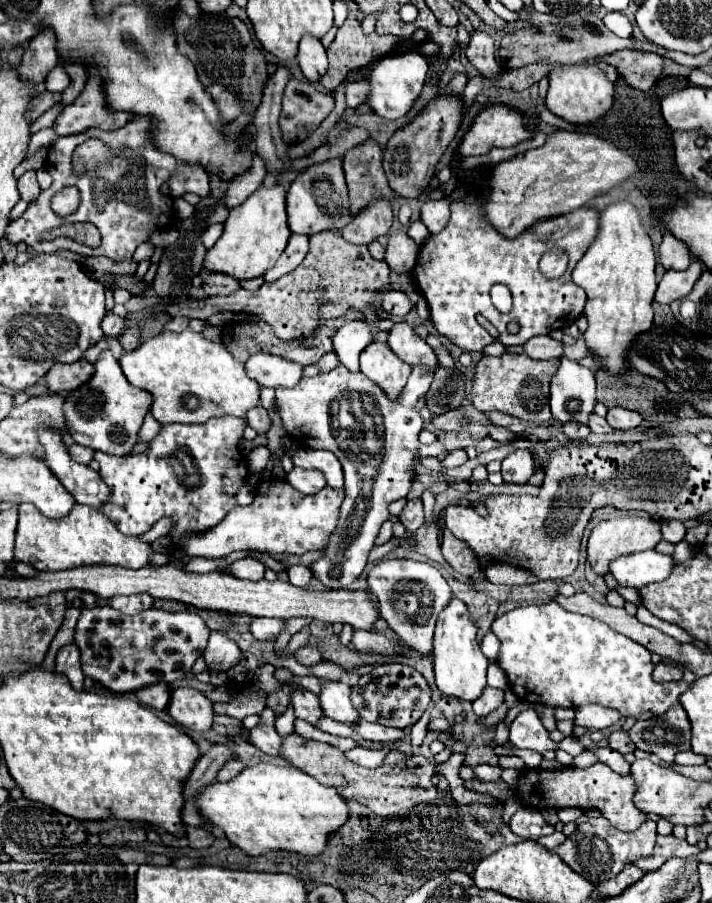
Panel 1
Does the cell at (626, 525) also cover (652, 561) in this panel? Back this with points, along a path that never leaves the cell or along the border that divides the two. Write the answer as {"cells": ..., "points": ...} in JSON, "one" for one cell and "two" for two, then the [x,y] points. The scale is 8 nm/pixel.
{"cells":"two","points":[[610,573],[610,563],[614,559],[630,556],[632,553],[639,553],[648,549],[655,549]]}

